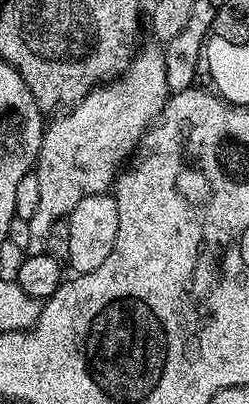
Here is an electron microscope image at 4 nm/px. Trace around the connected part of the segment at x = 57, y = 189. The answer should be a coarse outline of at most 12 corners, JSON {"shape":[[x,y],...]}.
{"shape":[[158,43],[46,125],[30,251],[112,191],[169,95]]}

